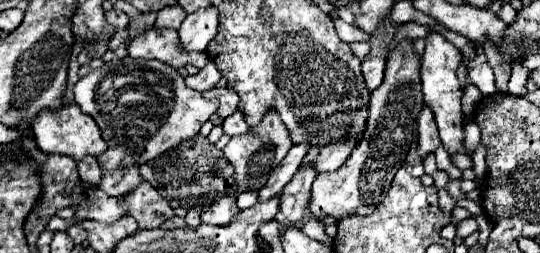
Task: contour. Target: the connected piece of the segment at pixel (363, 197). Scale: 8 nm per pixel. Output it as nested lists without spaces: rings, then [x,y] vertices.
[[[410,39],[400,41],[400,45],[388,55],[386,75],[378,89],[370,93],[366,129],[352,155],[336,173],[318,173],[312,183],[310,213],[318,219],[324,215],[334,215],[342,219],[346,215],[368,215],[384,201],[396,171],[404,165],[410,145],[416,135],[416,115],[422,111],[424,99],[420,89],[420,57],[410,49]]]

